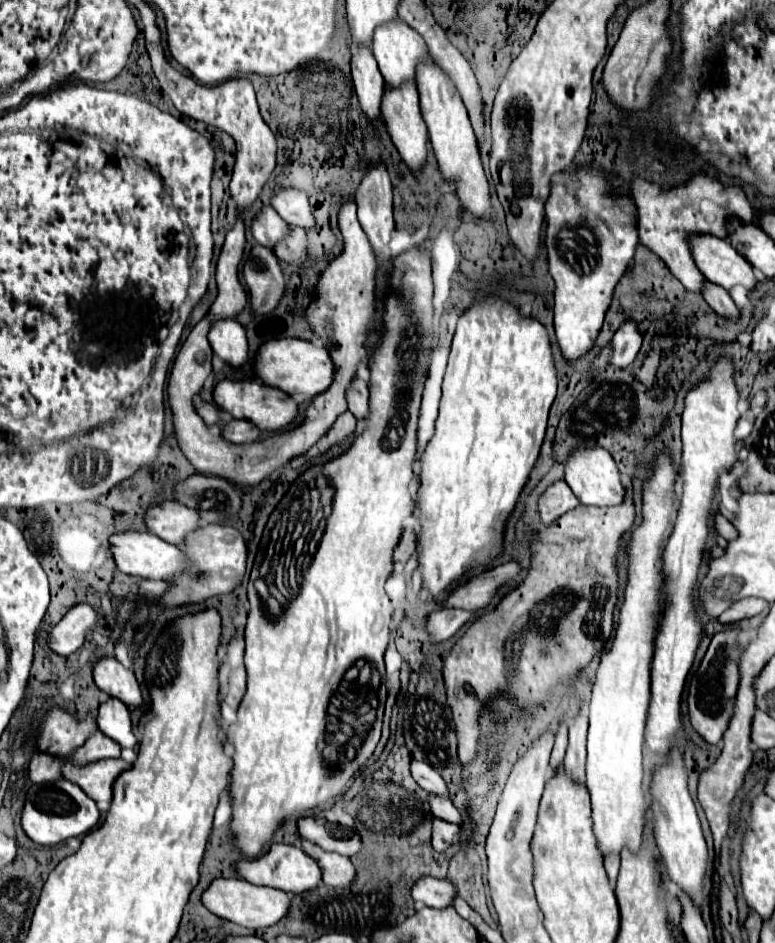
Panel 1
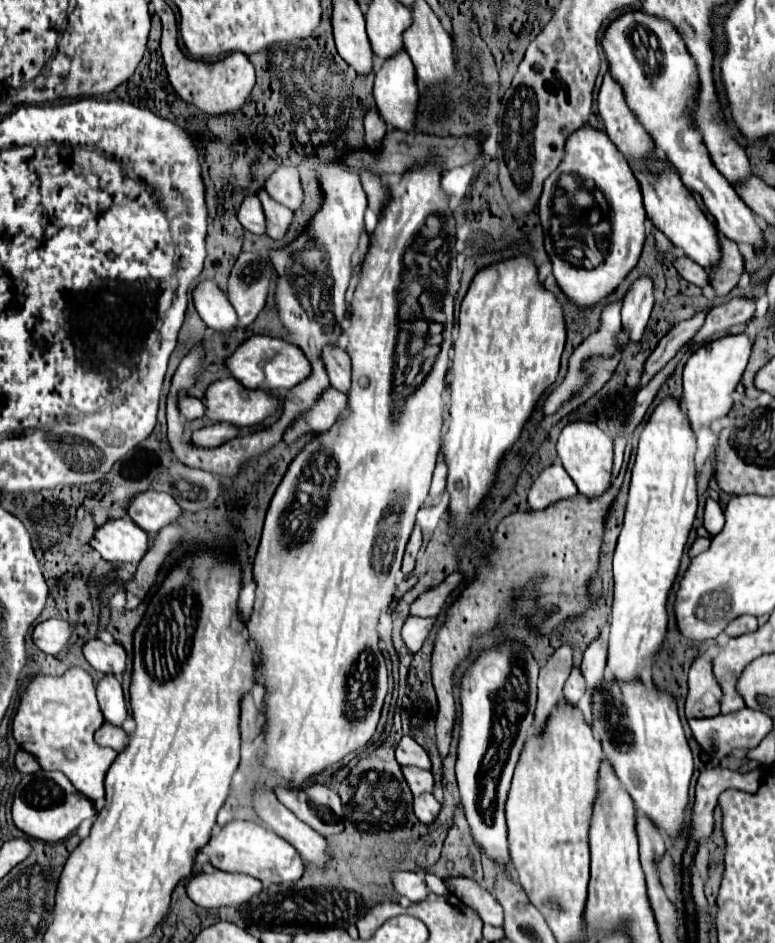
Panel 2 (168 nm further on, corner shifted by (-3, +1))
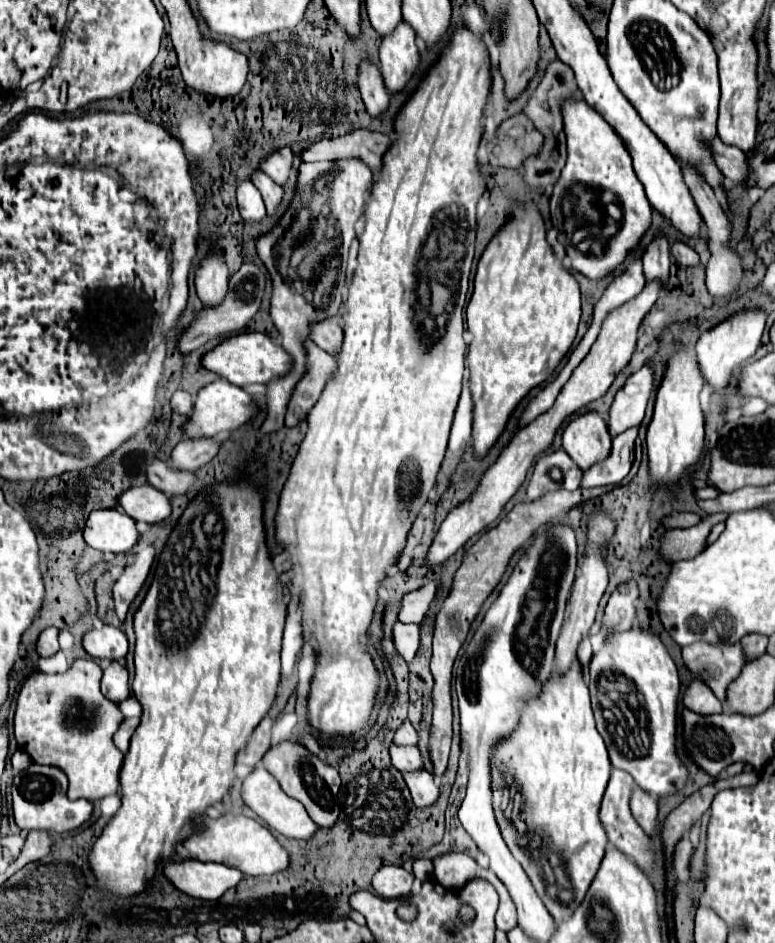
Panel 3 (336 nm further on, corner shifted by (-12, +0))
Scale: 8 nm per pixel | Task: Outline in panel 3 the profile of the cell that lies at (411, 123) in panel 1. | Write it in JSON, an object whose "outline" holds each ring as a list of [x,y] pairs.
{"outline":[[[405,21],[399,23],[391,35],[383,37],[383,43],[379,47],[379,59],[387,91],[391,95],[401,93],[411,81],[411,71],[415,71],[415,67],[419,65],[415,33]]]}

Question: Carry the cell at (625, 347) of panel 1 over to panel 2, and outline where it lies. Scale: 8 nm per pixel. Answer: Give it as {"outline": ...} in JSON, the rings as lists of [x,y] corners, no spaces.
{"outline":[[[640,276],[626,292],[622,306],[622,326],[630,330],[632,342],[638,342],[642,338],[652,306],[654,306],[654,284],[648,276]]]}

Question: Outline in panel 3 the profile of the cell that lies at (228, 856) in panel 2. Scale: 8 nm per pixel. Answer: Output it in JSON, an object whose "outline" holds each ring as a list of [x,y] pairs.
{"outline":[[[219,817],[219,819],[203,819],[205,831],[201,835],[191,835],[183,845],[195,855],[199,861],[213,861],[227,867],[235,867],[245,875],[275,875],[285,871],[291,865],[287,849],[271,835],[269,829],[259,825],[249,817]]]}

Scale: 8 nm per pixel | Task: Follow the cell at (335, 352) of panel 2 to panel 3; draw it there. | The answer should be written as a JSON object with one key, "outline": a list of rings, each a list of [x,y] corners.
{"outline":[[[333,317],[333,319],[325,319],[323,323],[313,325],[311,341],[337,359],[343,345],[343,327],[339,325],[339,319]]]}

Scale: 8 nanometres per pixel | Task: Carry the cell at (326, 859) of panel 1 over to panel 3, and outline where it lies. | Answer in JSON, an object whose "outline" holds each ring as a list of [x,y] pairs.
{"outline":[[[255,767],[255,771],[245,779],[245,787],[243,787],[243,799],[245,803],[277,833],[289,837],[289,839],[299,839],[299,841],[307,841],[311,839],[311,835],[315,835],[315,829],[319,829],[307,815],[303,803],[291,799],[289,795],[283,793],[283,789],[279,787],[279,783],[275,781],[275,777],[265,769],[265,767]]]}

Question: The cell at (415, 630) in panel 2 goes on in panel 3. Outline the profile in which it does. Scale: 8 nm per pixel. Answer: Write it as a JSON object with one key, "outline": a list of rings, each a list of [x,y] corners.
{"outline":[[[397,621],[393,627],[393,641],[401,657],[407,663],[411,663],[411,659],[417,655],[417,649],[419,649],[419,625],[415,623],[403,625]]]}

